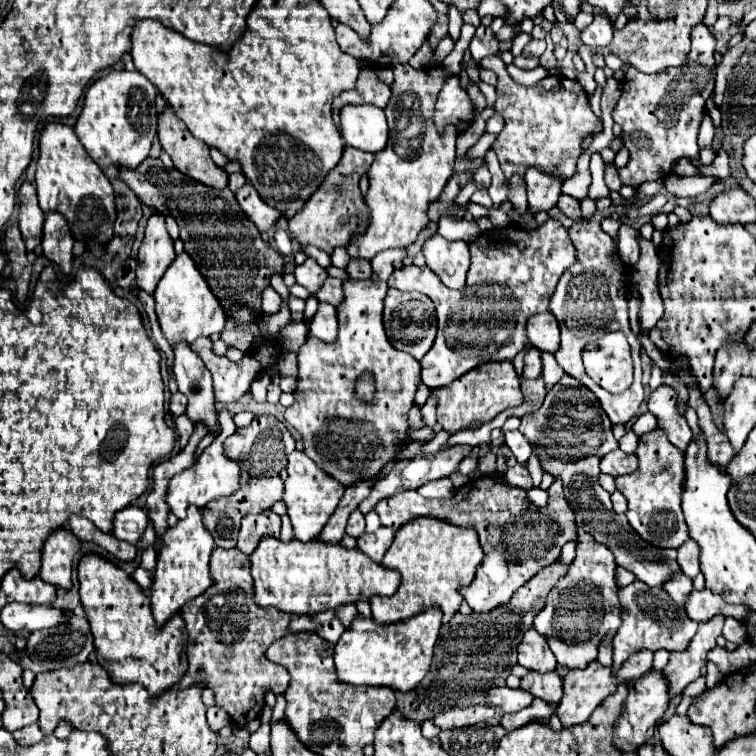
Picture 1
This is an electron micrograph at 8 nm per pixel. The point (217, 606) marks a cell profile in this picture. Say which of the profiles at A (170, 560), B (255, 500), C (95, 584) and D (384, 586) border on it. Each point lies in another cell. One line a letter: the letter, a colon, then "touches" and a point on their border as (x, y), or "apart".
A: touches (207, 587)
B: touches (225, 547)
C: touches (185, 632)
D: touches (253, 594)

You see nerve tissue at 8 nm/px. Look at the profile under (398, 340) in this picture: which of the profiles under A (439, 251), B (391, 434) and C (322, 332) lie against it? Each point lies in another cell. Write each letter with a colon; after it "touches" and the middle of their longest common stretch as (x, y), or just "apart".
A: apart
B: touches (388, 336)
C: apart

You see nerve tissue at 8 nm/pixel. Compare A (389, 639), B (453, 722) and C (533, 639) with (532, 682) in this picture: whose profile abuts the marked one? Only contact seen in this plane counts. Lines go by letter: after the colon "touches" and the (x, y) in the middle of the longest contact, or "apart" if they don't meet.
A: apart
B: apart
C: touches (544, 672)

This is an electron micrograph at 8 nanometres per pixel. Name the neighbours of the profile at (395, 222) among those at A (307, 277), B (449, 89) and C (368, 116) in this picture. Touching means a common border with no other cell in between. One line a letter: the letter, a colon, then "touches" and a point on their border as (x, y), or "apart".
A: apart
B: touches (434, 110)
C: touches (388, 131)

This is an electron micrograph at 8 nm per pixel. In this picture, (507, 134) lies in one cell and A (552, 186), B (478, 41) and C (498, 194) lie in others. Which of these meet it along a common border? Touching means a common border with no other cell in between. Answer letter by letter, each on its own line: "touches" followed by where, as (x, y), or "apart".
A: touches (543, 172)
B: touches (486, 56)
C: touches (500, 164)

